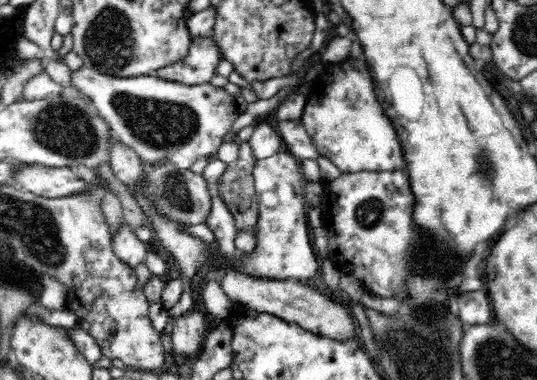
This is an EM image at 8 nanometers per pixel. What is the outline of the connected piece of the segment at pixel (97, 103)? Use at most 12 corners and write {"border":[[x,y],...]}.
{"border":[[116,78],[72,87],[144,164],[213,159],[235,98],[212,83]]}

